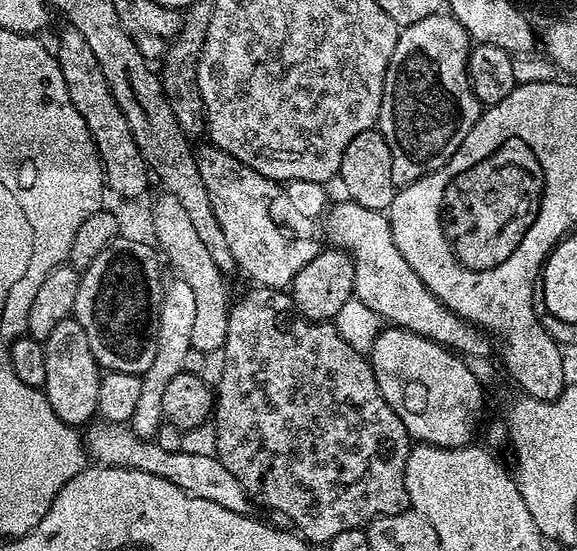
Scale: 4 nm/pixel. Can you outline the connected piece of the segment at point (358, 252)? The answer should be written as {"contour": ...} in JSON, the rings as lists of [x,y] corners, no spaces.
{"contour":[[[341,198],[335,204],[336,201],[323,217],[322,232],[331,247],[348,253],[352,258],[355,299],[366,302],[370,310],[374,310],[391,325],[409,329],[412,333],[451,348],[458,354],[490,356],[493,353],[491,337],[475,324],[454,314],[424,285],[422,278],[418,278],[418,274],[410,270],[410,262],[406,262],[398,246],[394,246],[394,234],[384,212],[358,206],[347,198]]]}

